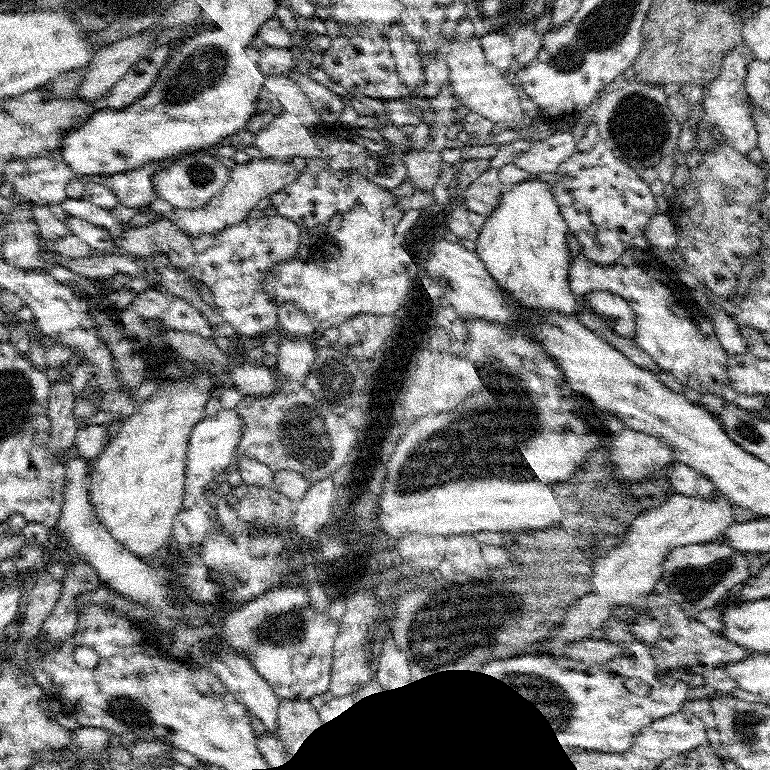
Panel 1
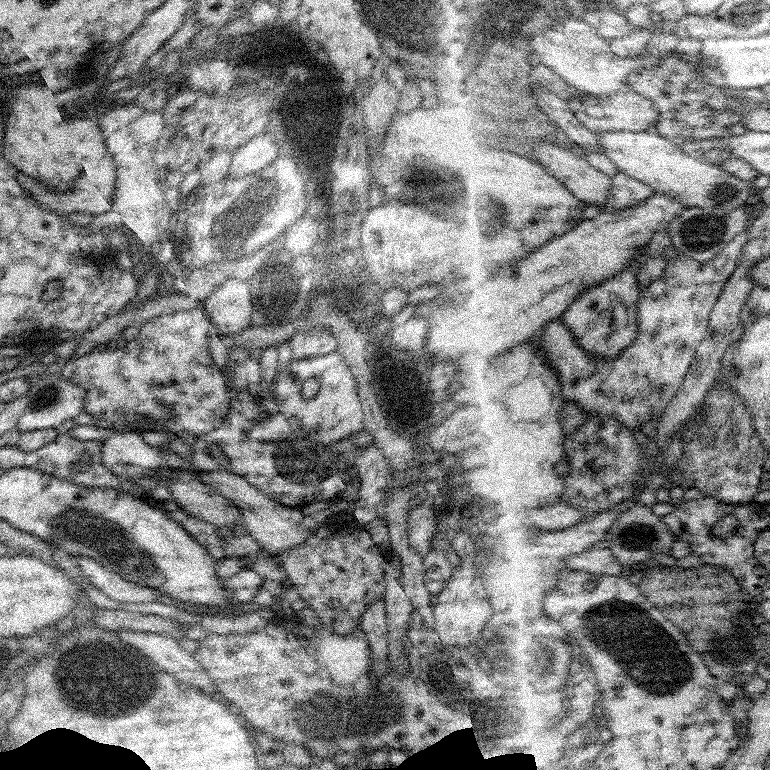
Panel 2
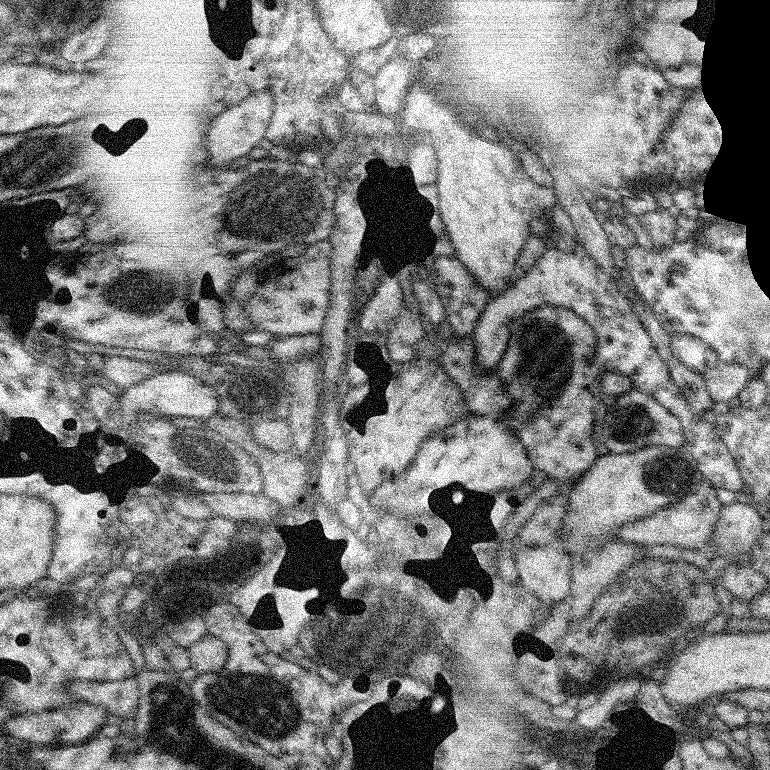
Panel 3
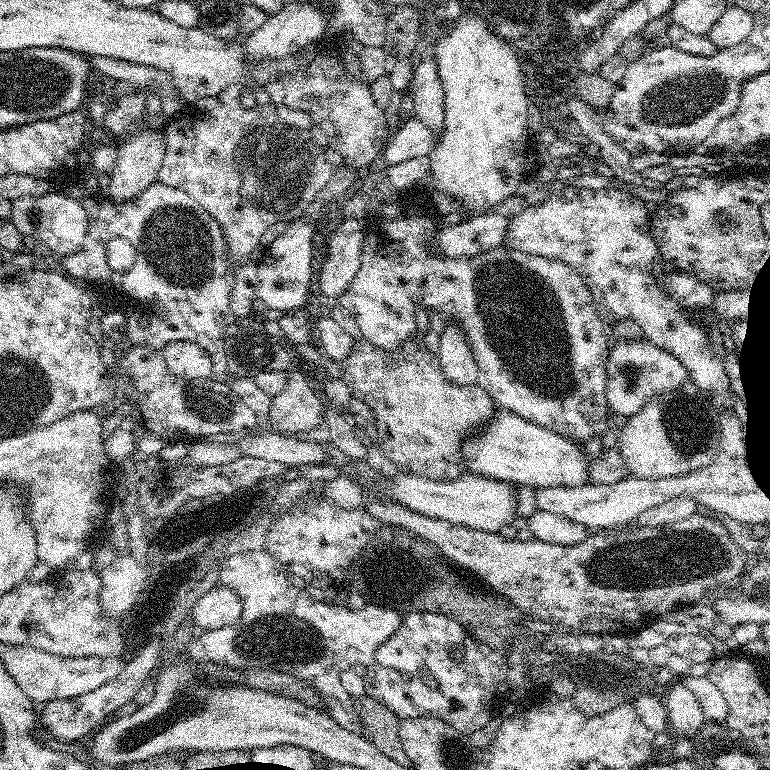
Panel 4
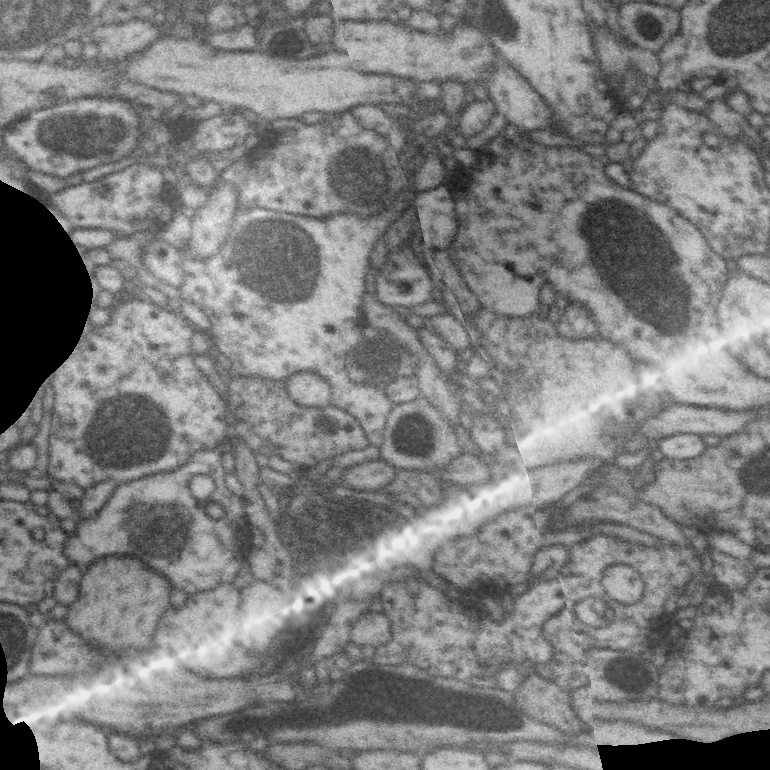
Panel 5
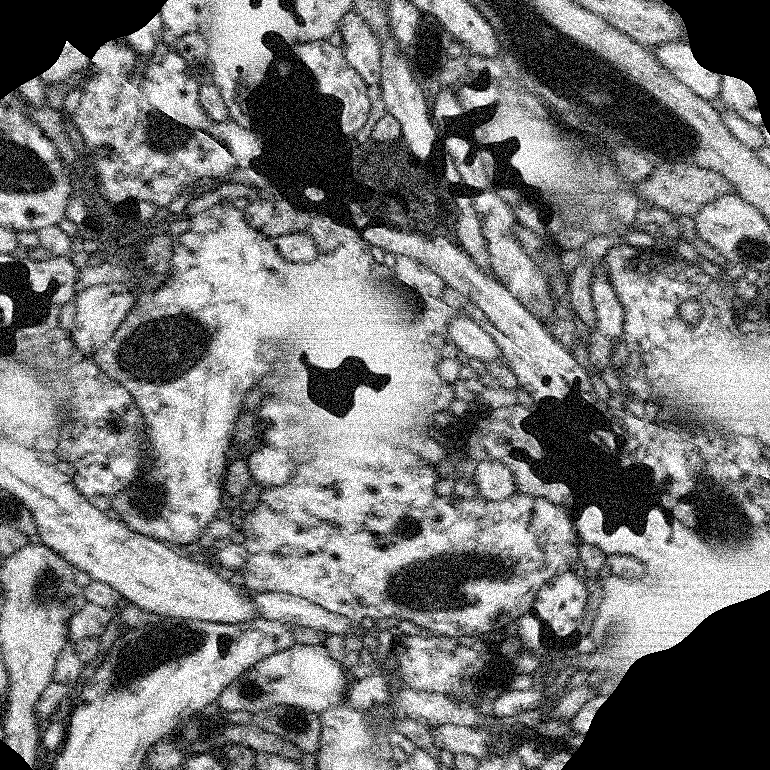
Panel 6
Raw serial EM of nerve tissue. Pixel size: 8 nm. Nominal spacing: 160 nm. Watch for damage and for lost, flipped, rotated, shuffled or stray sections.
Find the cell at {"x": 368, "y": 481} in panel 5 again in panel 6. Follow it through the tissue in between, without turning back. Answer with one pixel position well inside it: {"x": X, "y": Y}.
{"x": 411, "y": 275}

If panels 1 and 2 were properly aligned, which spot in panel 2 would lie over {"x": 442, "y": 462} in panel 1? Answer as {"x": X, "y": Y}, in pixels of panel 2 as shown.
{"x": 400, "y": 170}

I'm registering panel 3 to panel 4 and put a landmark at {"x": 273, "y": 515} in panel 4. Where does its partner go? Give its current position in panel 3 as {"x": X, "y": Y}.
{"x": 257, "y": 579}

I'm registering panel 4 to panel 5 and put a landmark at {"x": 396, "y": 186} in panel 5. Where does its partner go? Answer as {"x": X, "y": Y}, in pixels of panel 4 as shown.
{"x": 303, "y": 185}

